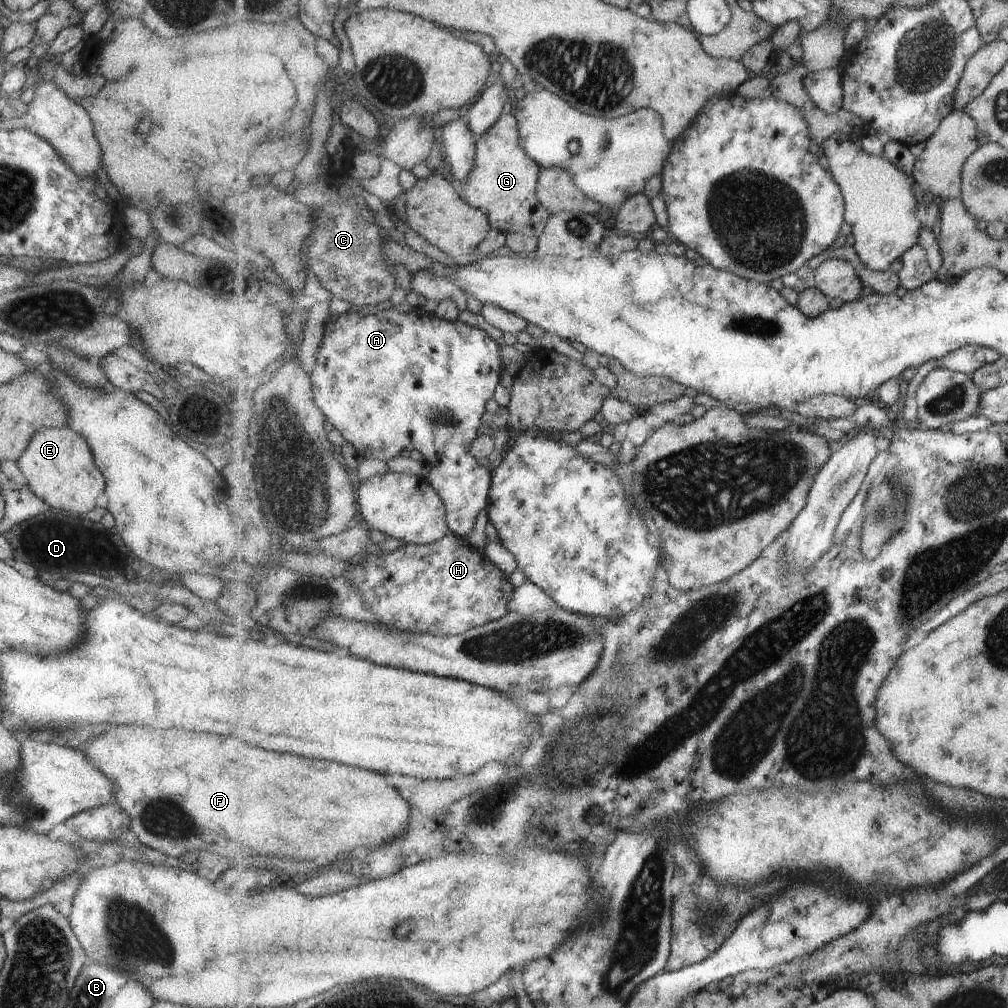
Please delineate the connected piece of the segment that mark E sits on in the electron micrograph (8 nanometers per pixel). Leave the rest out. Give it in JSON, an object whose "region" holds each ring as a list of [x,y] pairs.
{"region":[[[68,426],[38,428],[16,463],[29,490],[47,506],[63,512],[83,514],[95,506],[95,498],[104,492],[104,478],[94,465],[88,444]]]}

